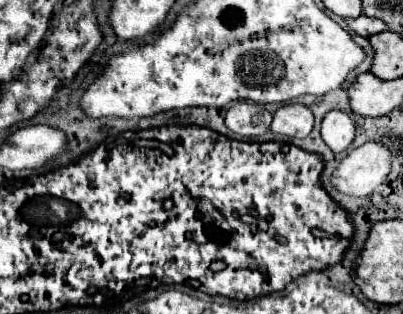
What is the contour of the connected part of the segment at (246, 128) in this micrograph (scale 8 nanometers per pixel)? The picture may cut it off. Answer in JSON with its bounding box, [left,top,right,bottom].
[226,103,272,137]

